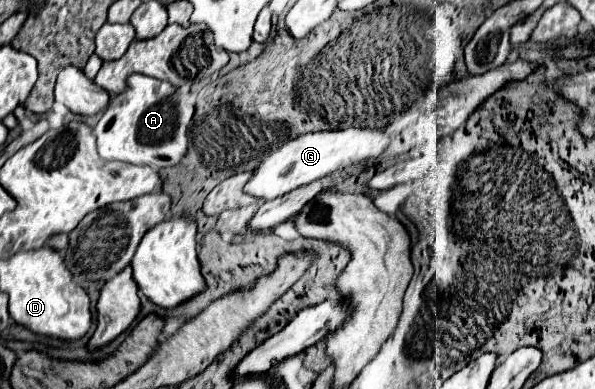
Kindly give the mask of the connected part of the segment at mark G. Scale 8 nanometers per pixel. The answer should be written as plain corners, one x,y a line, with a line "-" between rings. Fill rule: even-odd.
344,128
344,130
326,130
326,132
314,132
314,134
302,134
294,140
288,140
280,148
272,150
264,160
252,170
250,180
246,182
244,190
250,196
262,198
262,200
274,200
282,194
288,194
294,188
300,188
304,184
310,184
330,172
336,172
340,168
352,166
366,158
378,158
386,146
390,144
388,134
384,130
368,130
368,128

